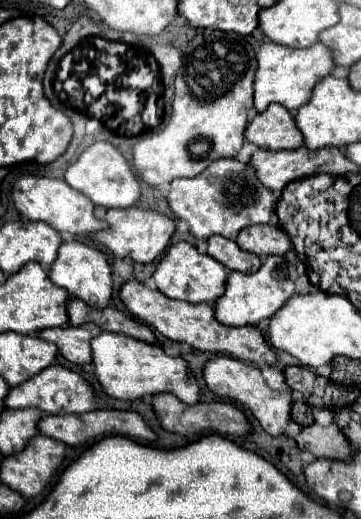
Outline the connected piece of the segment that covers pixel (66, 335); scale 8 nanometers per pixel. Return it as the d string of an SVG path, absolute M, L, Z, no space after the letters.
M86 323L80 327L62 325L52 329L42 329L36 335L44 341L50 341L58 347L60 355L68 359L70 363L90 363L92 351L90 341L100 333L100 329L94 323Z

